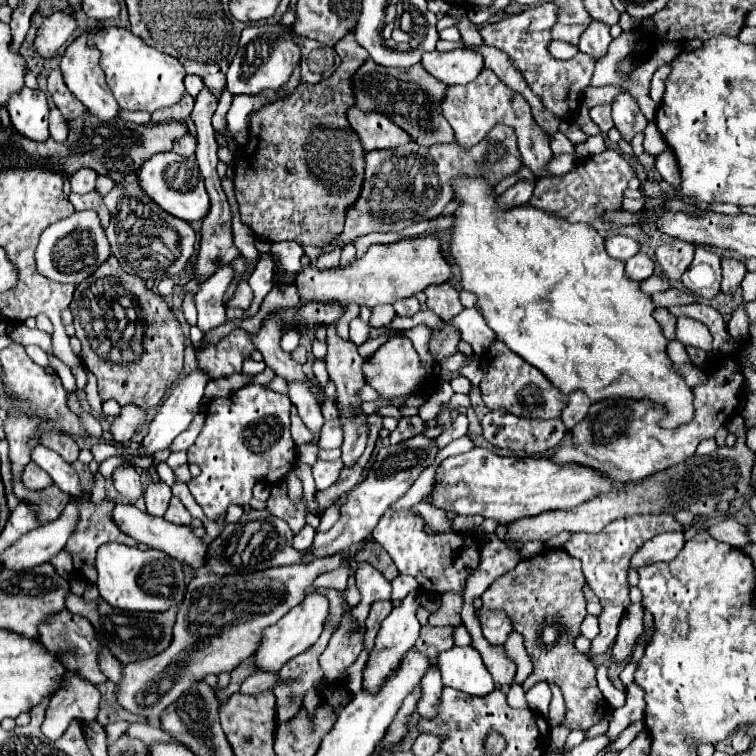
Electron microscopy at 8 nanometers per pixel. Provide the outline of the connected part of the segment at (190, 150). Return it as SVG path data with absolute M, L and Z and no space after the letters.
M187 134L187 136L179 138L179 140L175 140L175 144L173 144L173 152L179 154L179 156L183 156L183 158L189 158L189 156L195 154L195 146L197 146L195 138L193 138L191 134Z

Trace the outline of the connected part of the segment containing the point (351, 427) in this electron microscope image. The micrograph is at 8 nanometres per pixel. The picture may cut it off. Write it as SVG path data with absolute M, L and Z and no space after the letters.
M327 326L327 372L329 378L335 382L337 386L337 400L339 400L339 424L343 428L345 440L341 446L341 460L345 466L355 464L359 460L359 456L363 454L365 446L367 446L367 438L369 438L369 426L367 420L369 416L361 410L361 398L359 398L359 390L365 386L365 378L363 378L363 362L365 358L357 352L357 346L351 340L343 340L337 336L335 326Z

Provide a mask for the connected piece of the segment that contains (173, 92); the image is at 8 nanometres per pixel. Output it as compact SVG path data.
M101 28L97 36L91 40L95 48L101 50L101 68L105 72L107 84L117 100L117 104L125 110L145 110L153 112L159 108L167 108L177 104L183 94L183 64L165 52L159 52L147 46L139 36L135 36L127 28Z

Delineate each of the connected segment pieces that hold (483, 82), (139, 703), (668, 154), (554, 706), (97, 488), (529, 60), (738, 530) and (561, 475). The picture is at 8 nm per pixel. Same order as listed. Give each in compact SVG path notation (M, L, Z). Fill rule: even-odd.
M483 68L481 74L471 84L449 86L443 96L443 102L441 102L441 112L447 118L447 122L451 124L451 128L455 130L455 140L465 146L473 146L473 144L481 142L487 136L489 128L493 128L495 124L511 126L517 132L519 152L523 156L525 166L533 170L535 178L547 176L545 164L553 156L553 152L549 148L549 134L533 120L527 100L519 92L509 88L505 82L501 82L493 70Z
M335 554L315 558L309 564L279 566L255 574L195 574L179 606L173 642L165 652L147 660L131 662L123 668L123 680L117 684L119 704L133 714L155 720L169 704L179 700L187 688L203 680L203 676L231 672L257 652L263 640L263 628L275 624L287 614L287 610L297 606L315 578L339 568L341 558L343 554Z
M665 148L657 158L655 158L655 168L659 170L661 178L669 184L673 184L675 188L679 186L679 168L677 168L677 160L673 156L673 152L669 148Z
M549 682L549 686L551 686L551 692L553 692L553 698L551 698L551 704L549 704L549 724L557 726L563 720L563 714L565 714L565 702L563 702L563 694L561 694L559 686L553 684L553 682Z
M96 476L95 486L92 488L91 500L96 505L100 504L106 498L105 492L106 480L102 476Z
M539 4L495 24L485 24L479 28L479 34L483 38L483 44L495 46L513 58L515 66L523 72L529 86L543 100L547 110L551 110L559 118L567 118L569 112L573 112L579 106L583 90L591 84L595 58L585 56L582 52L569 60L557 60L551 56L551 26L557 22L557 14L559 8L555 4Z
M727 518L727 520L721 520L721 522L713 524L709 532L711 532L713 538L717 538L721 542L727 542L727 544L731 544L735 548L743 548L743 546L751 544L747 526L739 524L735 518Z
M473 448L465 454L451 456L441 462L435 476L435 488L427 496L435 506L451 510L455 514L481 514L501 524L519 520L523 516L535 516L547 510L567 510L593 500L599 494L627 488L629 482L613 480L585 464L555 464L551 458L515 458L499 456L485 448Z

